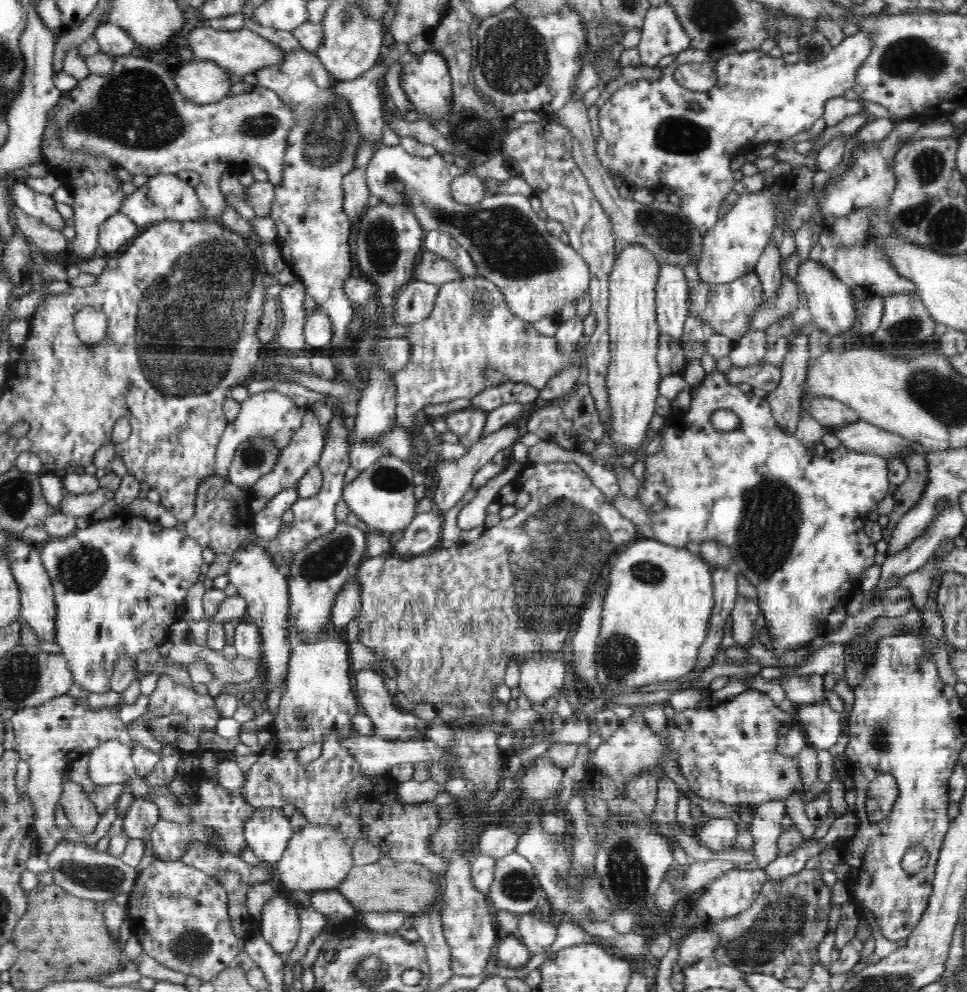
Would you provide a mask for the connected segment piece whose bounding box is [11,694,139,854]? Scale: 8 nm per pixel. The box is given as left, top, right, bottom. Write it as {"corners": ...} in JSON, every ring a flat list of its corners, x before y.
{"corners":[[64,694,42,706,18,710,11,717,15,735,14,749,19,758,28,761,26,794,34,805,33,831,38,837,38,850,42,853,49,854,58,842,65,840,56,826,54,813,63,791,62,776,71,763,110,739,121,740,130,748,139,743,130,736,118,712,116,705,95,710,90,708,87,700,82,703]]}

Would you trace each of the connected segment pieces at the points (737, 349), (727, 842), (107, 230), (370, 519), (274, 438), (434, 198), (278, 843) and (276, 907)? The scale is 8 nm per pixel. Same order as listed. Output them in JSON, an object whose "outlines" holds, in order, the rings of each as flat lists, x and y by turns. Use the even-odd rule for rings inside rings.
{"outlines":[[[748,331,735,340,730,360,736,368,762,364,769,348,766,331]],[[708,819,697,827,697,838,713,851,729,850,735,844,739,832,737,824,732,819]],[[120,212,110,216,99,227,99,252,103,256,116,255,141,231,138,225]],[[386,454,344,486,342,499,348,503,347,508,372,529,373,534,389,535,405,530,412,522,418,504,418,499,414,496,414,474,408,461]],[[277,389,265,390,258,394,250,395,241,402,241,409,236,418,228,423,215,454,215,477,226,479,229,465,236,459,236,454,242,444,250,438,267,438,276,448,286,448,292,436,298,432,304,420,304,414,310,406,298,407,288,395,282,394]],[[382,142,368,162,365,175,372,196,378,197,388,205,408,207,416,216,416,221,426,231,439,230,452,235,452,238,470,253,478,275,500,287,512,313,525,321,534,322,541,318,556,317,566,302,576,302,584,294,589,294,588,263,572,248,572,245,555,238,546,229,547,222,532,210,530,198,519,193,497,195,494,192,498,188,498,180,487,178,483,185,489,188,490,194,486,194,478,204,460,204,451,196,450,184,464,172,474,173,473,167,468,169,457,166,451,159,439,153,430,158,412,156,404,151,402,146,389,146]],[[281,808,256,809,244,826,248,848,271,865,280,860,294,834,289,816,284,815]],[[279,887,275,896,264,904,257,929,279,955,289,954,299,939,299,907,280,895]]]}

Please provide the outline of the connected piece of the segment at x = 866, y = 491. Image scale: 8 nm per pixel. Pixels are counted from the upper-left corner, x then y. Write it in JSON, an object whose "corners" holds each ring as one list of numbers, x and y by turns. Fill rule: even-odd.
{"corners":[[716,370,713,374,707,374,700,384,698,390,688,390,691,396,688,412,684,414,686,422,686,432,680,430,680,438,668,438,668,432,657,431,655,434,661,436,661,447,656,454,645,458,645,471,643,483,639,485,637,499,645,508,650,508,659,499,666,504,663,510,658,512,650,511,652,532,655,538,663,544,678,548,685,548,691,543,702,543,707,541,717,541,729,548,733,557,733,563,738,565,742,576,746,577,752,586,758,590,758,604,762,615,766,618,768,633,771,635,771,642,774,650,786,652,786,650,796,650,802,646,810,644,814,638,823,636,827,627,827,618,832,610,842,603,848,594,857,589,859,577,872,565,875,564,876,546,874,542,864,533,864,524,868,519,870,510,874,504,878,504,888,494,890,488,888,478,888,461,883,456,874,453,865,453,852,449,847,449,844,445,829,452,829,455,818,457,815,452,804,447,800,439,796,439,795,434,788,433,780,429,776,419,772,417,772,409,767,399,756,397,754,393,743,393,737,385,730,385,727,379,727,372],[718,410,729,410,739,418,739,425,732,432,718,431,712,427,710,416]]}

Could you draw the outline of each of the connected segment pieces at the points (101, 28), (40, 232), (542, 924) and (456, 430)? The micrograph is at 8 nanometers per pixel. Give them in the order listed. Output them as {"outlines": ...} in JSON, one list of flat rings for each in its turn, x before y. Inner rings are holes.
{"outlines":[[[107,19,95,28,93,37,97,40,100,50,113,58,139,53,135,42,124,29]],[[13,205,12,212,19,228,17,232,24,237,28,236,40,252,57,253,68,249,70,241,60,230,52,230,47,224,25,214,18,206]],[[538,911,518,915,518,928,512,935,528,947,534,955,548,948,557,936,557,926,552,921,542,920]],[[470,406,448,413,444,416,444,422,446,422,450,432,458,436,459,443,469,448,482,438,487,413,485,410]]]}

